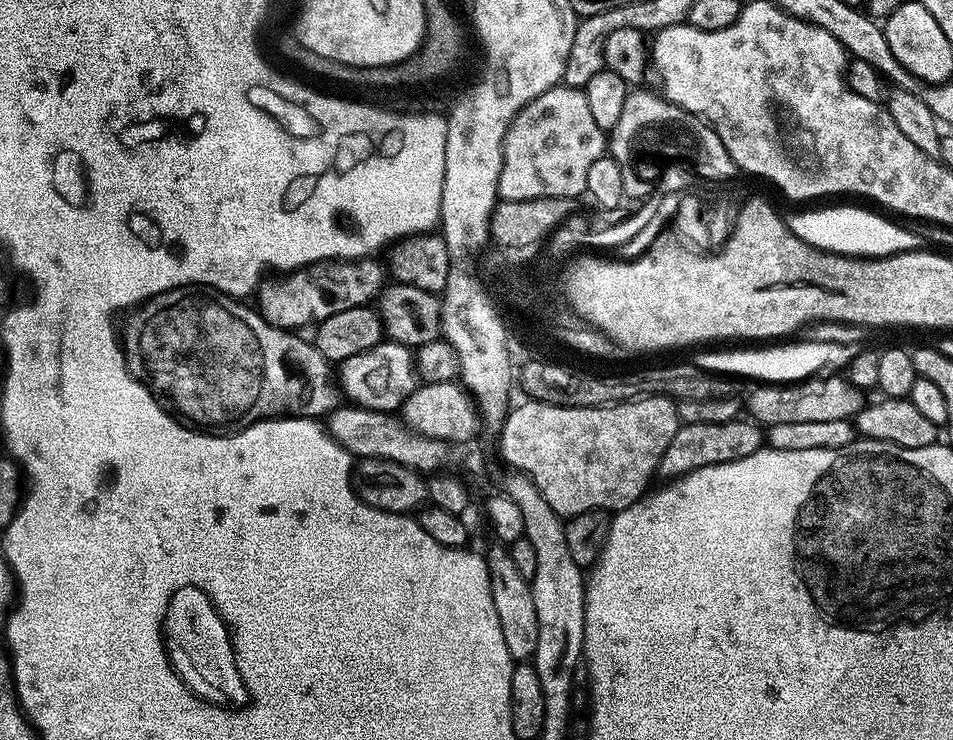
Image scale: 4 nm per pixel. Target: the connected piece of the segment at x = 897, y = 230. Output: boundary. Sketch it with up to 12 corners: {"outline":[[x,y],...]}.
{"outline":[[860,206],[785,217],[824,252],[880,259],[917,251],[923,237]]}

